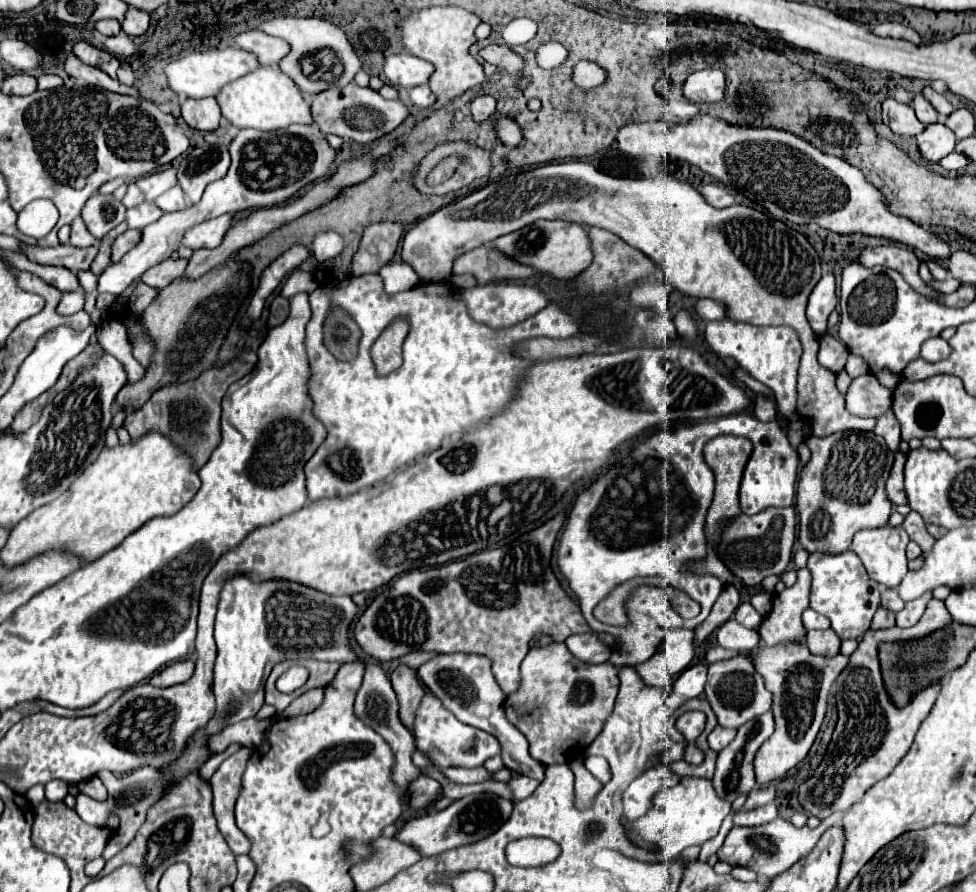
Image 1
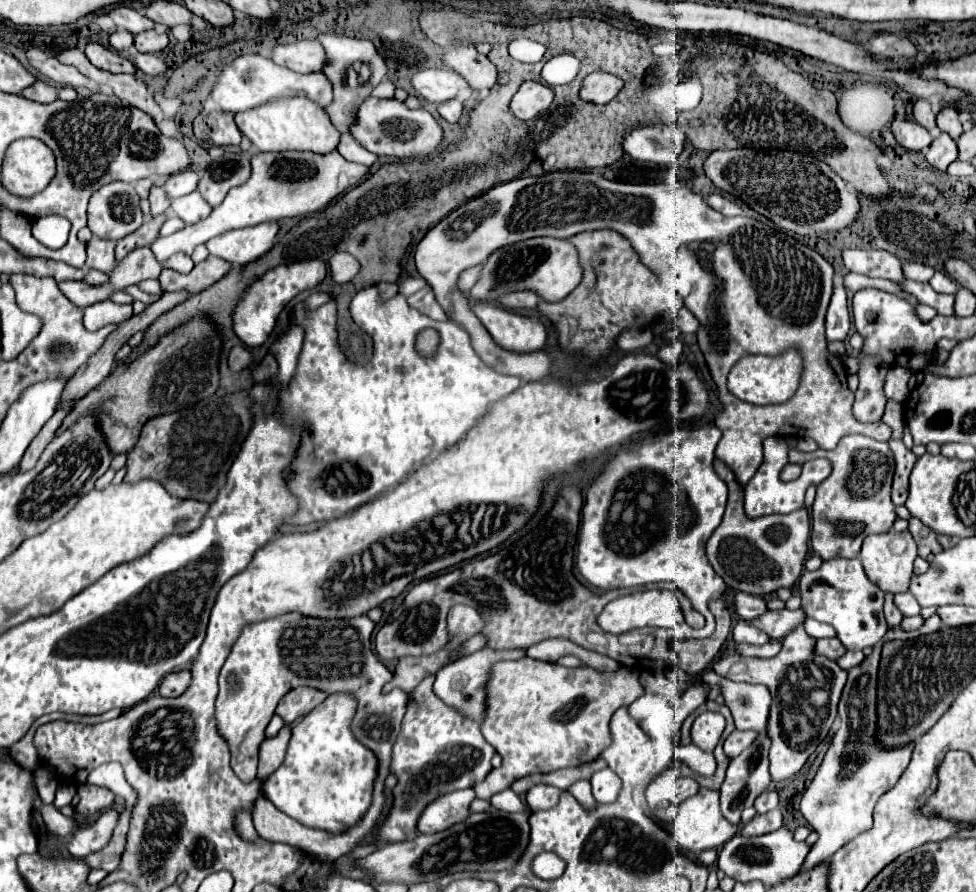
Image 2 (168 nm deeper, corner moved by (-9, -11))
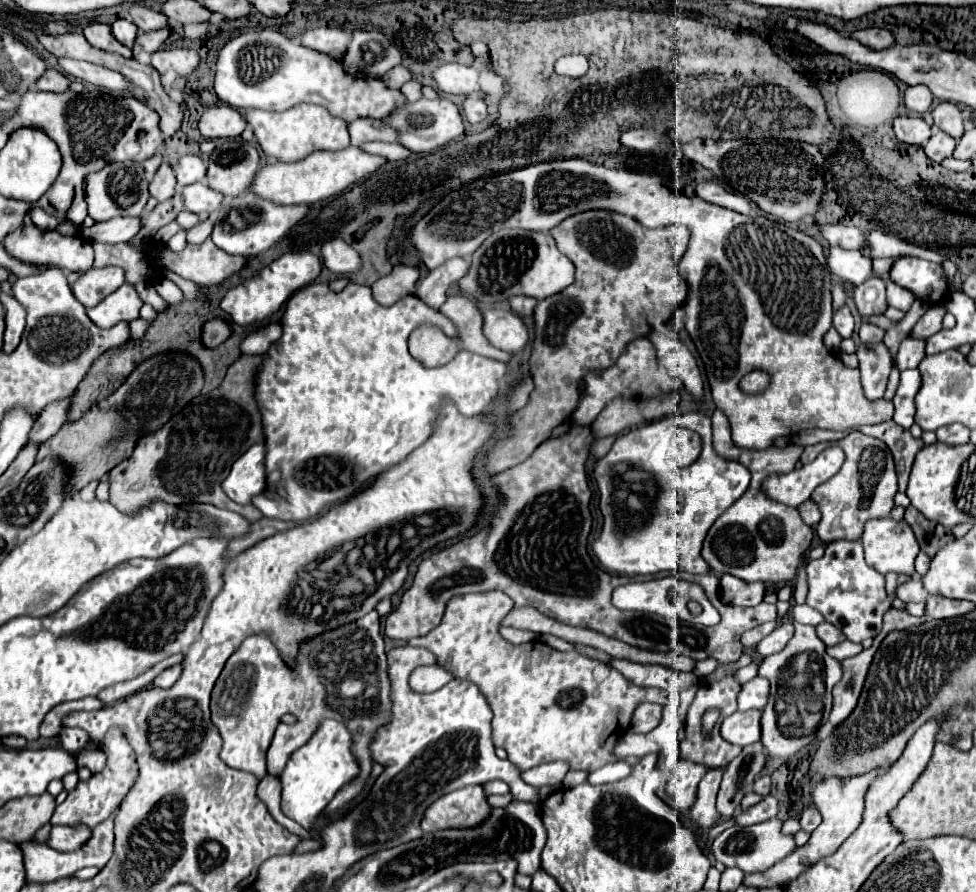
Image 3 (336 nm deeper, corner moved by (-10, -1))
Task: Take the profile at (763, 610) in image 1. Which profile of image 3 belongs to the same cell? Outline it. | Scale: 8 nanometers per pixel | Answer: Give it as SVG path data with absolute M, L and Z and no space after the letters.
M724 574L720 580L720 598L732 606L758 606L766 594L764 582L742 582L732 574Z

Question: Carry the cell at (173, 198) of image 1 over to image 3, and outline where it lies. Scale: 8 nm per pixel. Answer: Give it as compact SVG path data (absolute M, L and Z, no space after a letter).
M196 182L190 186L182 188L182 196L184 196L184 206L186 210L194 212L194 214L210 214L216 212L224 200L224 194L212 190L208 184L204 182Z

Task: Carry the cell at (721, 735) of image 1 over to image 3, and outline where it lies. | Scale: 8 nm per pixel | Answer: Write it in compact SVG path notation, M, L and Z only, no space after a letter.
M760 710L734 712L720 724L720 734L726 742L736 746L748 746L760 740Z

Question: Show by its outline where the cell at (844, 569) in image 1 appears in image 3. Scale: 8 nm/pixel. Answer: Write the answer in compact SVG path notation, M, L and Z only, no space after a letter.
M834 540L818 560L806 564L808 596L806 604L818 610L826 622L838 626L852 642L874 638L882 628L882 616L890 608L884 590L884 576L864 562L862 544L858 540Z

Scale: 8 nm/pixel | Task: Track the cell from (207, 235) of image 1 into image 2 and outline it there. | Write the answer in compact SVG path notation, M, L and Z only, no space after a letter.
M275 222L237 228L233 232L211 238L207 242L207 250L217 258L243 266L249 264L251 260L257 260L273 246L277 230L279 226Z

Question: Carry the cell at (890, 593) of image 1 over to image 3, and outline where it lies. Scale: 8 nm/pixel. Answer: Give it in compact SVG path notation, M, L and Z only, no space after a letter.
M914 576L908 582L900 584L894 594L902 602L924 602L928 598L928 592L926 592L926 588L924 588L924 584L922 584L922 580L918 576Z

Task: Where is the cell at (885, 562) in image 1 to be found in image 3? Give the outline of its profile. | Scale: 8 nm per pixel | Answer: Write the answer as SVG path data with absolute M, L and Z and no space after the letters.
M884 518L884 520L868 520L864 524L864 532L860 536L860 544L864 548L866 564L878 570L880 574L898 572L898 574L914 574L914 558L918 556L920 548L914 538L912 528L904 520Z

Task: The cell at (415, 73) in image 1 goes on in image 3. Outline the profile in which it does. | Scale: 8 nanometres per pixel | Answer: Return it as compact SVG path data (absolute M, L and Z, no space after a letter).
M442 64L434 70L434 80L438 88L448 94L478 94L480 92L480 72L474 66L464 64Z

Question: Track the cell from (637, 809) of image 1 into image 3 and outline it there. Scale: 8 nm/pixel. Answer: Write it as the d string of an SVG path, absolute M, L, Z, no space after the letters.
M680 760L680 764L674 768L674 772L666 784L670 804L674 810L686 812L694 804L698 782L702 780L702 776L706 772L708 772L708 768L704 764Z

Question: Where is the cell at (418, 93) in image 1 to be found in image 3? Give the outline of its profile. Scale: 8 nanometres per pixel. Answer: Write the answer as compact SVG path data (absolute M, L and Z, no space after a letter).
M478 94L468 96L468 100L464 102L464 114L466 114L466 118L468 118L470 124L478 124L478 122L482 122L482 120L488 116L486 102L484 102Z

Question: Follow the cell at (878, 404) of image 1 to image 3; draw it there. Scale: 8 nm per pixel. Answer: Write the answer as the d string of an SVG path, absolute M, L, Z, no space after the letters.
M862 344L856 350L862 372L862 388L866 398L878 400L884 396L888 374L892 368L892 358L888 348L880 344Z

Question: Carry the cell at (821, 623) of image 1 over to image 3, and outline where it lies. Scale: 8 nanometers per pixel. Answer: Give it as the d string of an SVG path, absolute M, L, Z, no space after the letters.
M794 604L790 616L792 616L794 622L810 624L810 626L818 626L818 624L824 620L822 614L818 614L818 610L814 610L814 608L806 606L806 604Z

